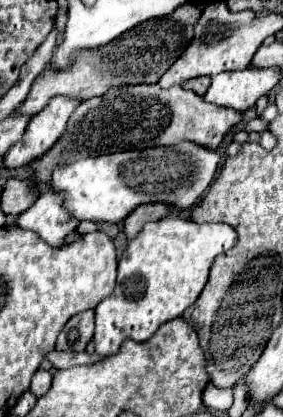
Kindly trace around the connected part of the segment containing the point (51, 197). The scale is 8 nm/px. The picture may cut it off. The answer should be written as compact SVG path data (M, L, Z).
M44 190L36 204L28 212L18 216L16 224L20 228L38 232L40 238L50 246L60 246L66 234L78 228L80 220L76 220L72 214L66 214L66 208L62 206L62 194Z

